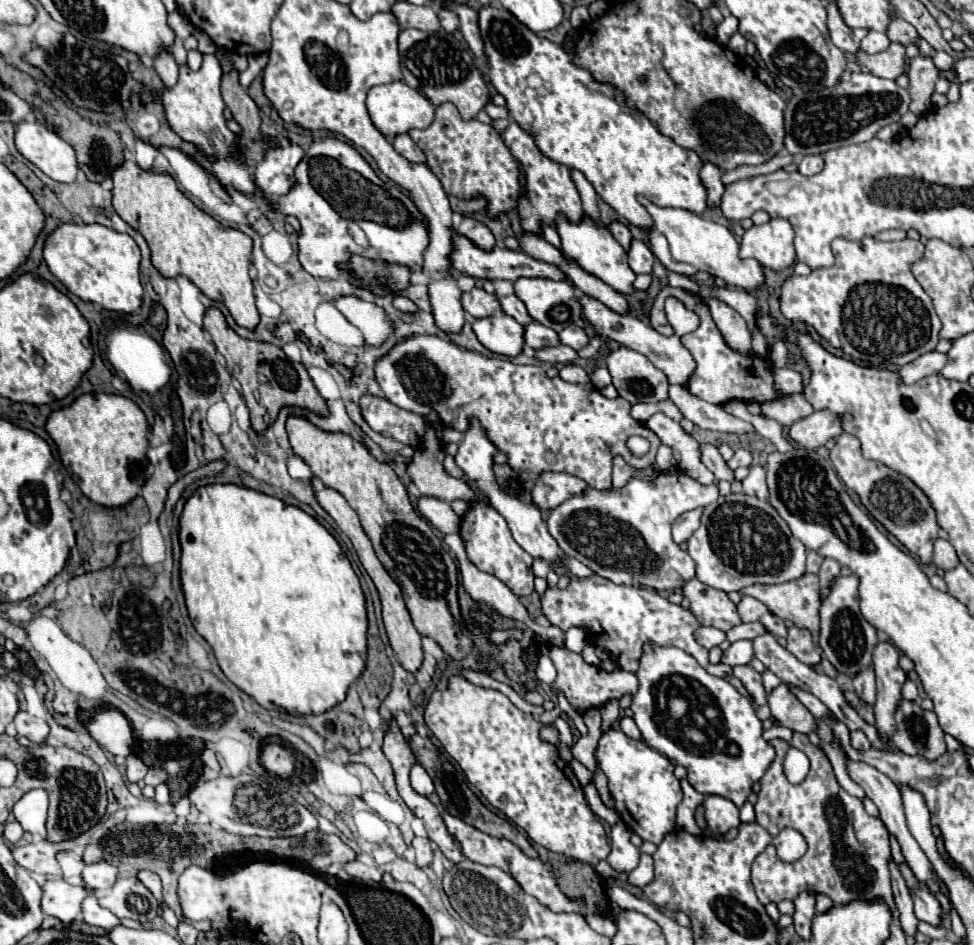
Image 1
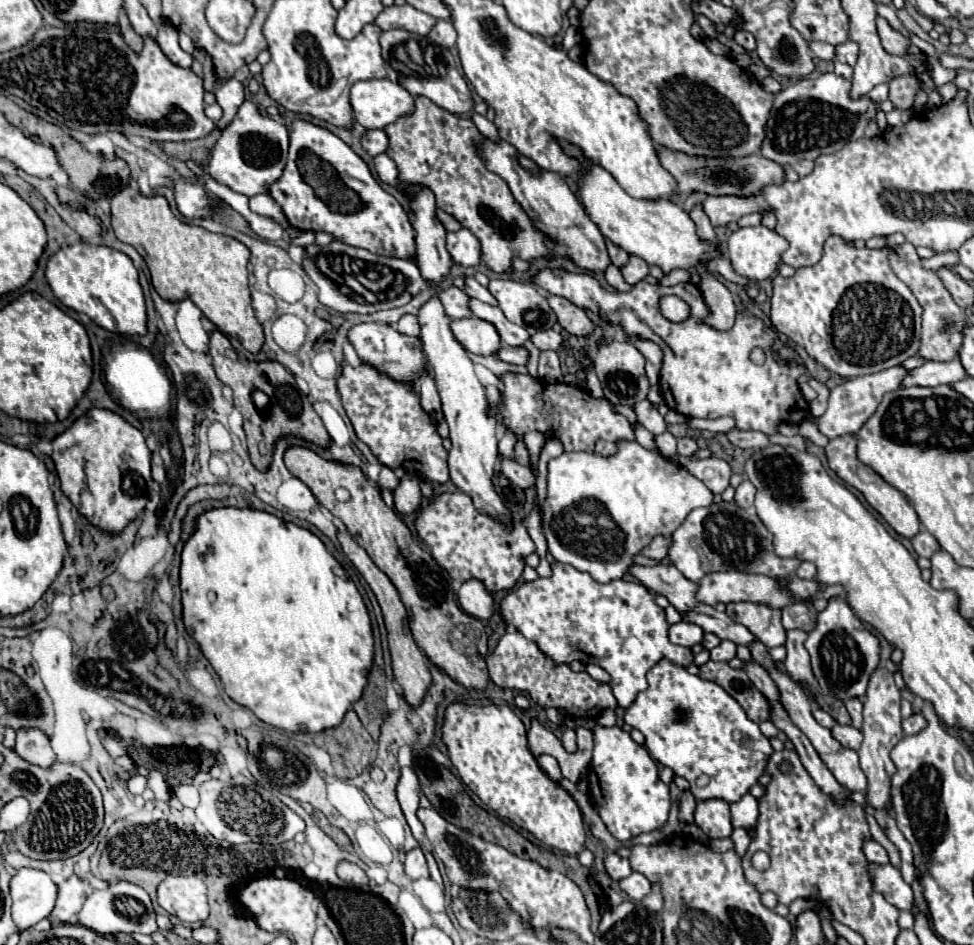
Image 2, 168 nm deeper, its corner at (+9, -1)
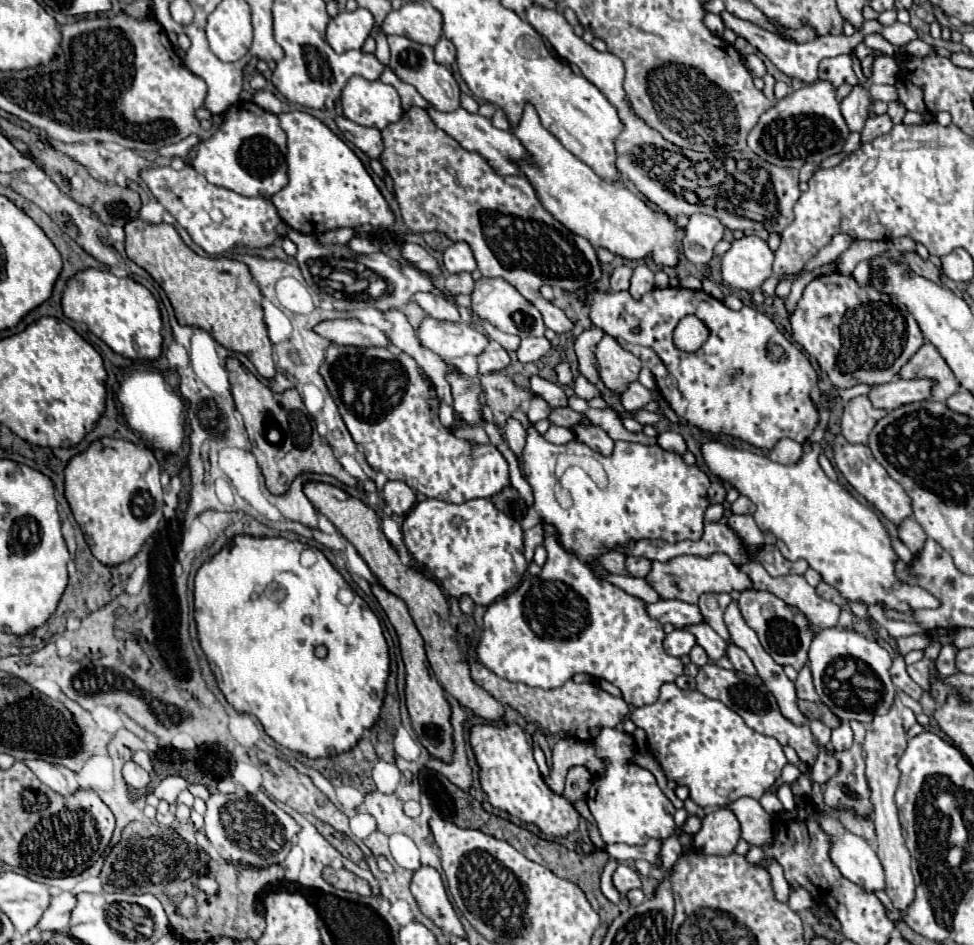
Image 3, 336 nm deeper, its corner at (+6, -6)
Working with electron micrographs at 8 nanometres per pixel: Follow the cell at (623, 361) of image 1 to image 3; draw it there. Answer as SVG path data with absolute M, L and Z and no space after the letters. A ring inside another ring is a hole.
M606 334L596 344L594 354L598 360L600 378L612 392L620 394L622 390L626 390L630 382L638 380L638 372L642 368L640 358L622 350L622 346L618 346L618 342L612 336Z

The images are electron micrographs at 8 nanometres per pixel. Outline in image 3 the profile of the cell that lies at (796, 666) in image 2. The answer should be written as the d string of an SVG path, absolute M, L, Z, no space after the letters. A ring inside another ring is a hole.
M804 666L798 674L798 680L796 680L796 696L802 698L802 700L808 700L808 702L818 702L818 694L812 686L812 674L810 674L810 668Z

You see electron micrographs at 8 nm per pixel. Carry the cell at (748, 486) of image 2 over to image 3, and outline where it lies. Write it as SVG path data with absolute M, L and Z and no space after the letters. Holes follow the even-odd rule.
M738 496L738 500L732 504L730 510L732 510L732 514L754 514L756 506L752 504L750 498L746 498L746 496Z

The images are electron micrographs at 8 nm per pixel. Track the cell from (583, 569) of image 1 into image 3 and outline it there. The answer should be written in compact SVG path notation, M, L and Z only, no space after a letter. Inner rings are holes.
M426 498L426 500L418 502L418 504L406 514L406 518L404 518L404 524L402 524L402 544L404 544L406 550L410 552L412 560L416 562L416 566L422 568L422 570L428 570L428 572L424 572L424 574L428 574L432 580L436 580L436 582L448 592L448 596L452 596L452 598L470 596L476 606L488 606L488 604L492 604L498 596L502 596L502 594L506 594L510 588L514 588L514 586L518 584L518 568L522 568L522 572L524 572L524 568L526 568L526 560L524 560L524 554L522 554L522 528L520 528L520 524L518 524L516 520L508 518L504 512L496 510L496 506L494 506L490 500L484 500L484 498L470 500L470 502L458 504L458 506L454 506L454 504L450 504L450 502L436 500L436 498Z

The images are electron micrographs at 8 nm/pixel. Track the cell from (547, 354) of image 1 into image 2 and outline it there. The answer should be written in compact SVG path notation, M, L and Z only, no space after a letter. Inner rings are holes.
M503 345L497 353L497 357L505 363L513 363L513 365L527 365L529 361L529 349L527 347L509 347Z

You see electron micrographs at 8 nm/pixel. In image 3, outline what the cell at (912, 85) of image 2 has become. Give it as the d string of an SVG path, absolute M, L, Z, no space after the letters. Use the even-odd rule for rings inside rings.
M890 102L886 114L890 116L890 120L892 120L894 124L900 124L902 118L904 118L904 114L906 114L906 108L904 108L904 104L900 104L900 102Z

